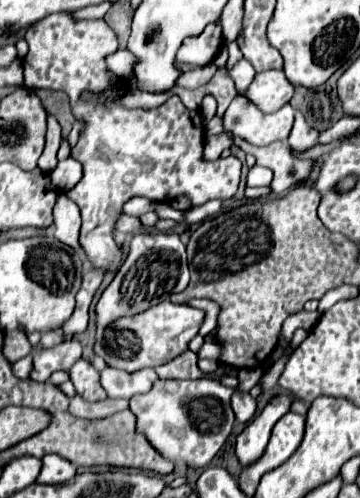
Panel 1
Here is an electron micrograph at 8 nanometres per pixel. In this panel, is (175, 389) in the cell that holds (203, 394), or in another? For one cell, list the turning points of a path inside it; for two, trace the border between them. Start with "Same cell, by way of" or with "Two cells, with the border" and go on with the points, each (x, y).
Same cell, by way of (188, 395)

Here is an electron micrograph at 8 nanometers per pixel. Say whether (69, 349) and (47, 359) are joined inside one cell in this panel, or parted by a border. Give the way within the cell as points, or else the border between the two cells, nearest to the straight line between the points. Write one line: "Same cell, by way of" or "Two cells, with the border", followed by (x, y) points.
Same cell, by way of (59, 356)

